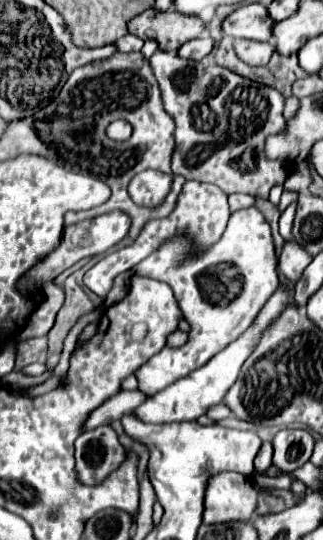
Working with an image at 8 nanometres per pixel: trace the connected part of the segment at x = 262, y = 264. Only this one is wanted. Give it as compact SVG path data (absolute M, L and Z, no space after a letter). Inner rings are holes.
M257 207L233 211L221 239L207 253L194 252L193 243L181 235L175 237L175 241L161 245L161 249L133 267L133 273L137 275L153 277L171 285L179 309L191 325L189 339L183 347L161 349L137 371L139 389L145 395L153 395L173 381L187 377L227 343L235 341L251 325L259 309L279 285L271 227Z

